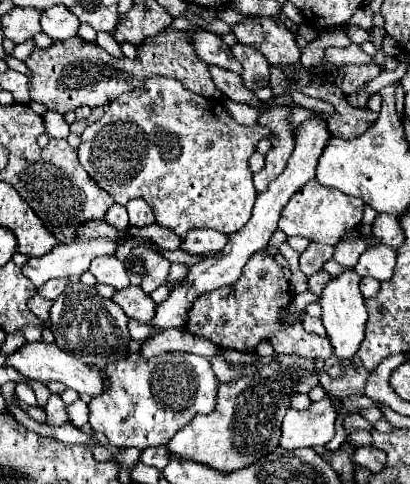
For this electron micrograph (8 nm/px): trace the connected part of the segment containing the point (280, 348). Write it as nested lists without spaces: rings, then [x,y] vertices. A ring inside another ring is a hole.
[[[262,249],[248,259],[238,283],[220,287],[218,291],[202,295],[202,299],[194,301],[186,321],[186,331],[204,337],[218,347],[244,353],[256,351],[258,343],[268,339],[268,343],[274,347],[274,353],[278,355],[300,355],[312,361],[328,359],[330,341],[326,337],[308,333],[302,327],[302,319],[294,319],[290,325],[284,321],[284,309],[292,303],[292,299],[294,293],[290,291],[290,283],[284,279],[282,267],[270,253]]]

